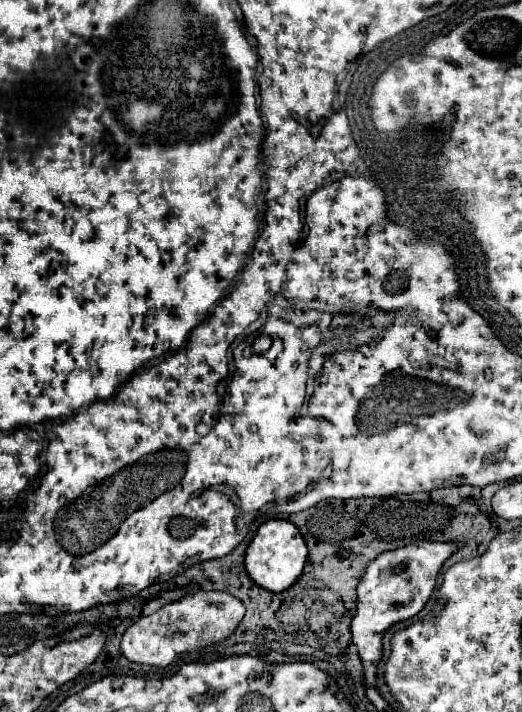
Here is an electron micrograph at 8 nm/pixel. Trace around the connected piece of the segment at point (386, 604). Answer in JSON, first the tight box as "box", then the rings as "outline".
{"box":[352,542,460,664],"outline":[[[416,542],[380,554],[368,564],[358,584],[358,610],[352,618],[352,638],[362,662],[376,664],[382,658],[382,638],[392,624],[416,616],[428,602],[442,564],[460,548],[458,542]]]}

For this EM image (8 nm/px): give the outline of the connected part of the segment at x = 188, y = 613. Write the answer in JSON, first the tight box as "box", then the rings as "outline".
{"box":[122,590,244,666],"outline":[[[198,590],[196,594],[184,596],[178,602],[170,602],[170,604],[162,606],[158,612],[154,612],[150,616],[144,616],[144,618],[136,620],[132,626],[128,626],[128,630],[122,636],[122,654],[130,662],[136,662],[136,664],[168,666],[182,652],[196,650],[196,648],[220,642],[226,636],[230,636],[236,630],[236,626],[242,620],[242,616],[244,616],[244,604],[236,596],[232,596],[228,592],[204,592],[204,590]]]}

